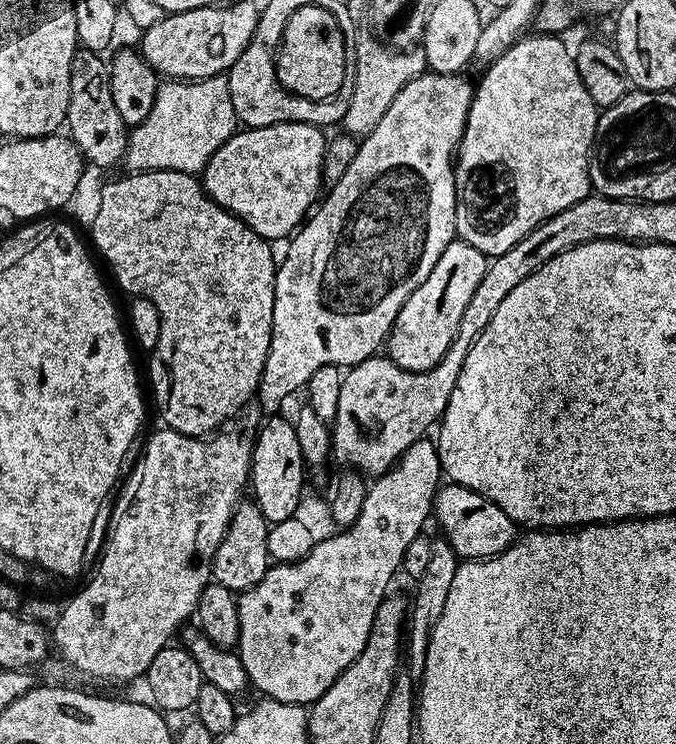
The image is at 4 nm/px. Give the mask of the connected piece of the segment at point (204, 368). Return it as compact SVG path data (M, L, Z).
M158 169L156 172L133 172L131 174L125 174L121 180L109 179L105 183L104 189L102 190L102 198L95 205L96 217L92 220L92 240L96 243L96 248L98 251L104 255L104 260L106 263L112 267L112 272L116 275L116 280L125 288L126 291L132 292L131 294L139 294L145 296L150 302L154 302L154 306L158 306L158 314L160 315L160 337L156 343L155 348L151 349L150 356L152 356L152 361L148 364L148 376L146 372L146 380L152 383L152 392L156 395L156 400L158 403L164 407L164 420L163 423L167 427L172 428L176 432L181 432L187 436L199 436L201 438L207 437L209 434L215 433L217 430L223 429L231 416L239 417L241 413L245 411L246 405L244 403L247 400L251 401L256 395L256 388L260 385L260 379L262 378L262 370L266 366L266 354L270 350L270 338L272 337L272 323L274 322L274 286L276 285L276 270L278 267L277 257L272 257L273 245L269 241L264 240L260 237L257 232L250 230L250 226L246 226L240 221L240 219L232 212L228 212L222 206L218 206L218 202L214 202L209 198L208 193L205 192L203 183L193 173L190 172L176 172L173 169Z

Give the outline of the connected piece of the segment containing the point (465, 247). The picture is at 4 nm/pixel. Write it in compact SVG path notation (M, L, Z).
M457 238L450 246L446 246L441 258L434 264L434 269L426 276L426 281L410 294L392 324L386 341L389 359L398 367L411 372L425 372L437 365L453 341L463 311L482 282L489 263L480 250L462 239Z

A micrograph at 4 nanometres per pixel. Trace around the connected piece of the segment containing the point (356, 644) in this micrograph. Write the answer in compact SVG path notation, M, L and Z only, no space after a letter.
M425 438L414 442L409 448L400 455L399 460L380 476L375 477L369 483L368 493L366 494L366 502L362 502L362 514L358 514L358 518L352 523L352 527L337 531L337 536L328 536L317 539L315 546L310 550L310 554L306 554L306 558L302 558L298 562L290 562L289 564L273 563L269 567L268 573L262 578L262 582L258 582L250 590L239 593L236 605L238 606L238 655L242 666L248 675L249 685L254 689L257 688L261 693L261 697L277 700L283 704L302 704L311 706L316 703L318 698L322 698L322 694L326 694L326 690L330 690L330 686L340 677L342 670L346 670L346 666L350 666L350 662L354 662L354 658L358 658L358 654L362 654L362 650L366 646L366 642L370 638L370 630L374 622L374 614L378 614L378 606L389 595L392 579L395 578L396 572L401 571L404 555L406 554L406 546L410 546L410 542L414 542L414 538L418 538L425 531L424 523L430 520L434 512L434 501L436 493L442 487L442 469L440 467L440 455L436 449L435 443L431 439Z

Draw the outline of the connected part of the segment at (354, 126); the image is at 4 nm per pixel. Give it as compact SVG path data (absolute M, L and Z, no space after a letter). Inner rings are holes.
M369 31L356 38L353 45L352 83L350 86L350 106L341 120L343 131L357 138L363 138L378 126L386 114L390 103L406 82L420 76L427 69L423 49L395 50L384 45Z

